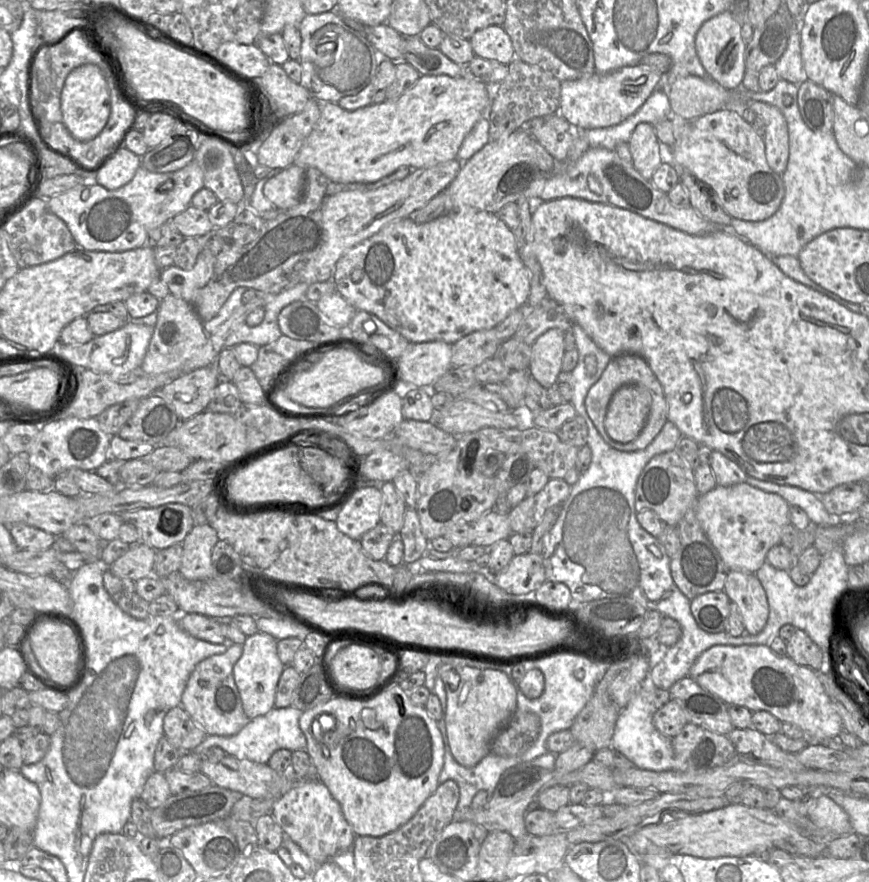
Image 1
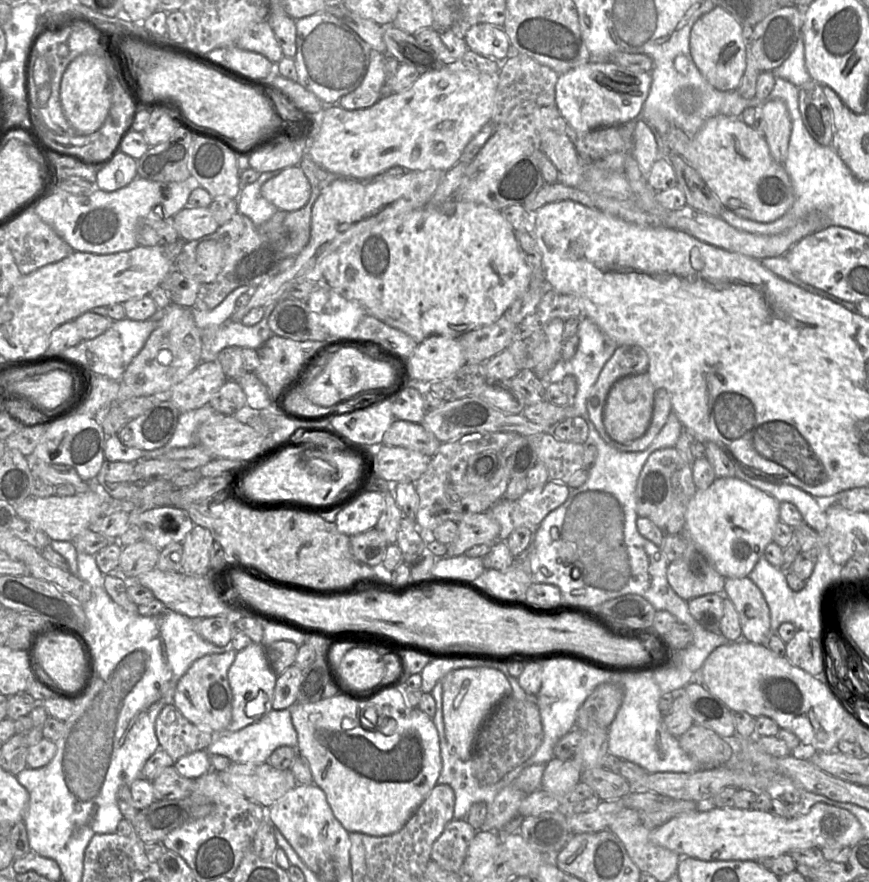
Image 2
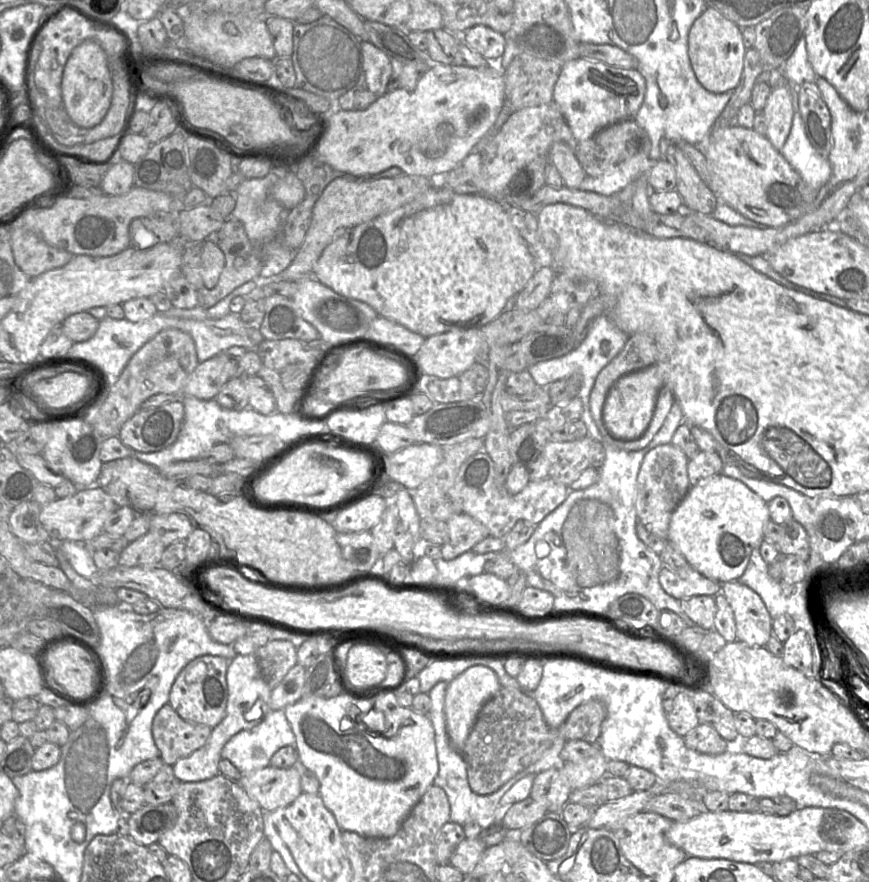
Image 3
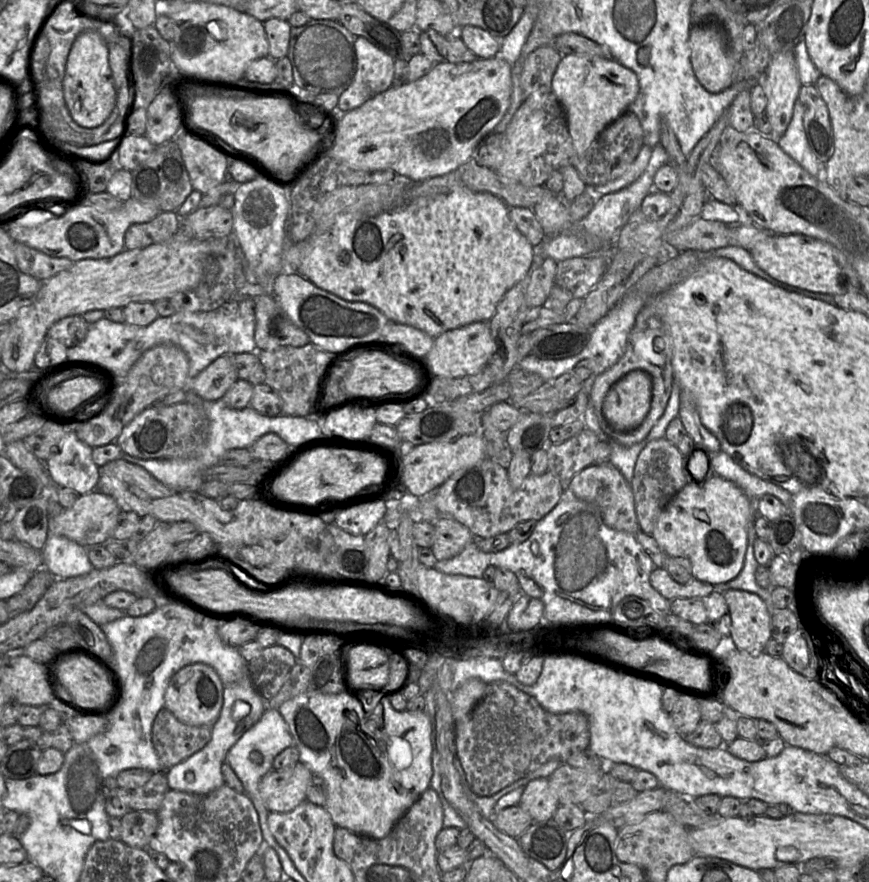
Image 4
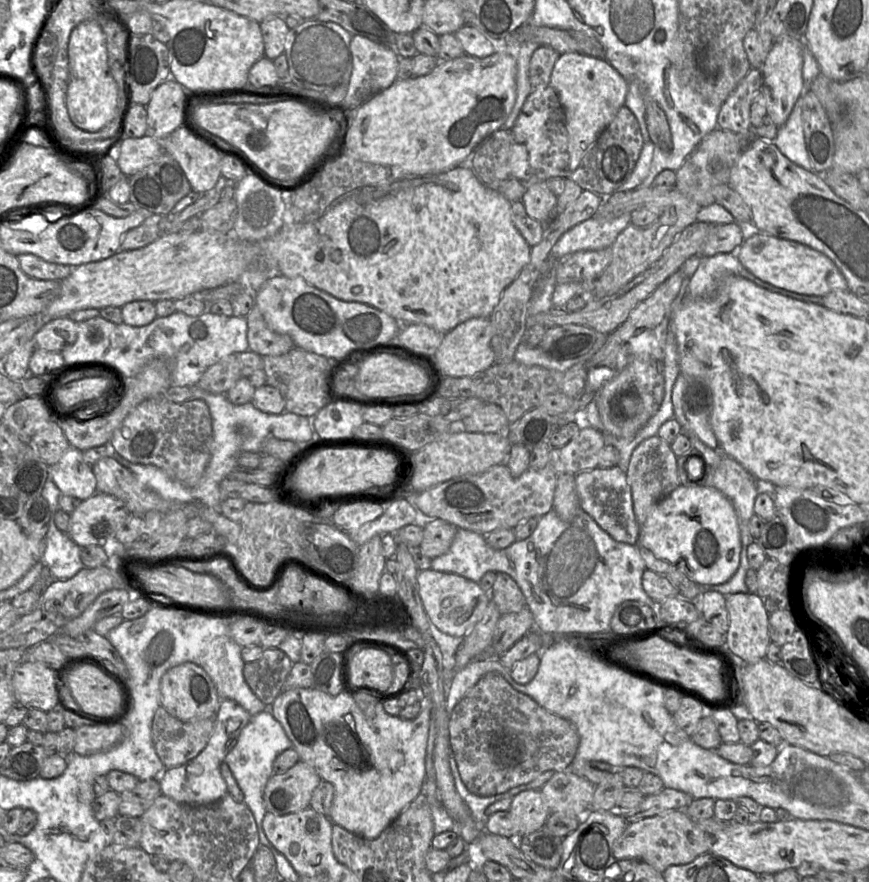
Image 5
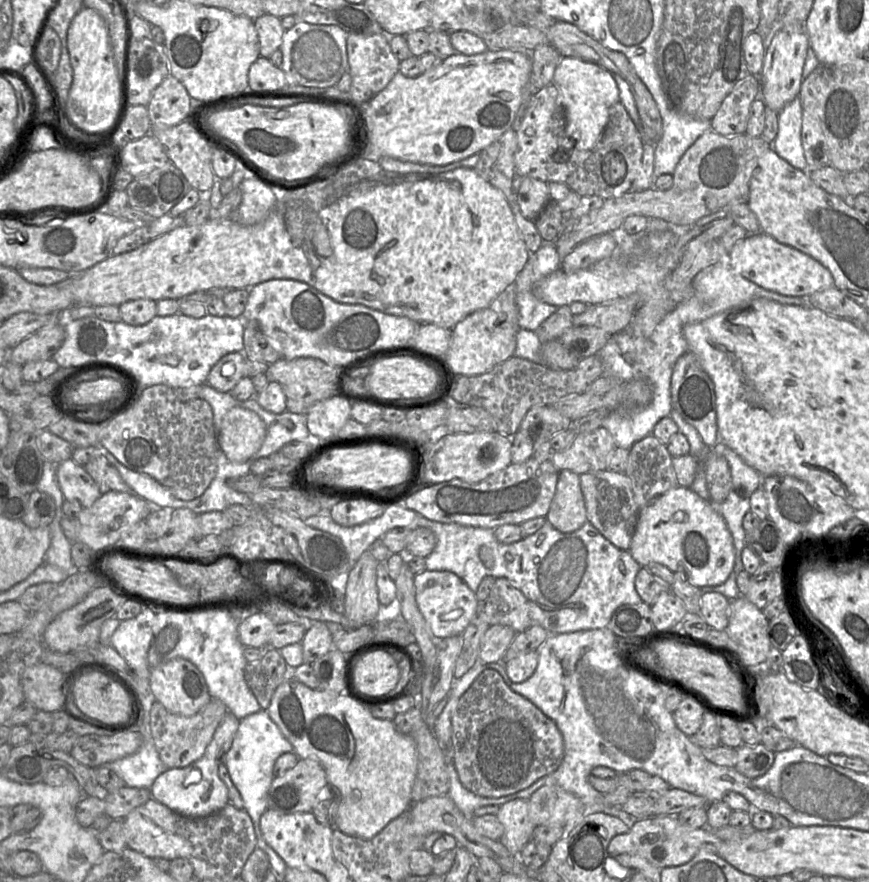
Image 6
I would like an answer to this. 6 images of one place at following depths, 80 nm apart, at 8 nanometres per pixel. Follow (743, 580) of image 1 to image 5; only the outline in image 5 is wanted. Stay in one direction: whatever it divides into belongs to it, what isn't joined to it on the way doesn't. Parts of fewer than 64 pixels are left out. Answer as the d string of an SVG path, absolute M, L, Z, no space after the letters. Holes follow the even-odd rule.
M736 593L726 595L726 608L729 615L729 627L726 632L726 645L739 664L753 664L765 659L770 644L769 614L763 599L757 594Z

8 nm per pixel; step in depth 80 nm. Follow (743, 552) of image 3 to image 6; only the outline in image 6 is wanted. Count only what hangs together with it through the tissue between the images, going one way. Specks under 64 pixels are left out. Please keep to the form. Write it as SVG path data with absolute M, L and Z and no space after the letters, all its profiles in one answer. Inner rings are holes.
M681 486L670 489L639 510L629 552L640 566L660 563L673 573L680 573L682 578L696 587L723 584L730 576L735 562L733 539L723 517L689 487Z

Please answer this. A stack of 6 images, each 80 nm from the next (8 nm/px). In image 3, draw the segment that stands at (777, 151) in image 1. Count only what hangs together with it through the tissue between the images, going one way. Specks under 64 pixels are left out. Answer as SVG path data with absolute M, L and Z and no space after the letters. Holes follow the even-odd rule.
M789 84L772 88L761 112L766 119L766 137L781 152L789 135L793 119L792 94Z

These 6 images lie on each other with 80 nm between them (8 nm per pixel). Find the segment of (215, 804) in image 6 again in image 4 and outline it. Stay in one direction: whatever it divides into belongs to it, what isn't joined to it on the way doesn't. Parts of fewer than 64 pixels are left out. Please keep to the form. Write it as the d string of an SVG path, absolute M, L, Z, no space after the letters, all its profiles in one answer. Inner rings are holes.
M246 665L246 674L238 681L230 683L224 687L223 705L219 717L211 726L212 734L210 741L198 752L194 753L182 762L174 765L170 769L165 770L170 790L194 794L207 794L224 785L225 781L221 773L221 766L225 762L226 754L228 753L229 749L239 740L239 738L259 721L266 709L267 702L253 687L248 676Z

